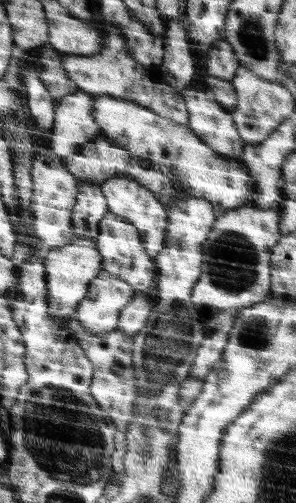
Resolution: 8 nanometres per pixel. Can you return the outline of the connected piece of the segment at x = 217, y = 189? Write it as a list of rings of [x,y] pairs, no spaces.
[[[107,95],[94,97],[94,116],[99,124],[101,135],[112,142],[139,155],[145,161],[151,161],[157,169],[169,177],[178,177],[186,184],[191,197],[202,197],[221,211],[237,208],[249,203],[256,197],[254,179],[249,175],[242,156],[223,158],[217,155],[186,124],[175,123],[157,115],[146,107],[125,100],[111,99]]]

